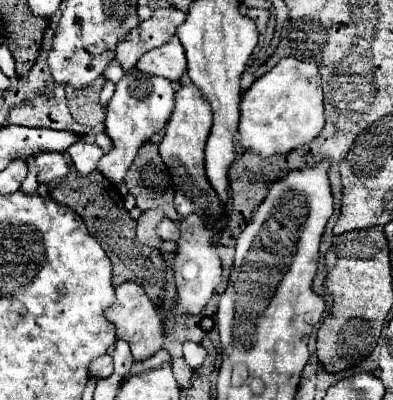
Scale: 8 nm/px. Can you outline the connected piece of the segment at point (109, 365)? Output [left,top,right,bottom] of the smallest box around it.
[89,354,113,378]

